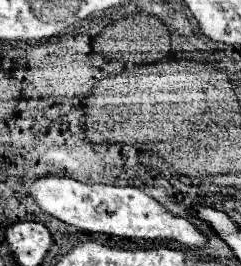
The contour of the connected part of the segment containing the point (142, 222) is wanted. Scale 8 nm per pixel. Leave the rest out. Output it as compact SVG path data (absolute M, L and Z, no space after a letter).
M39 177L31 187L29 193L39 203L39 207L85 231L99 231L107 235L117 237L129 237L129 239L175 239L187 247L205 247L207 237L201 233L201 229L191 223L189 219L181 215L173 215L165 209L159 201L149 197L137 187L117 187L117 185L93 185L93 183L81 183L69 177Z

